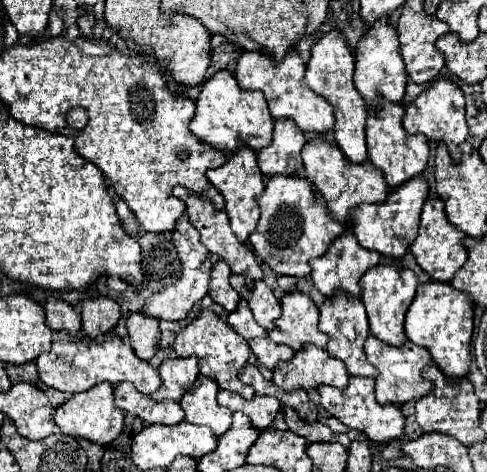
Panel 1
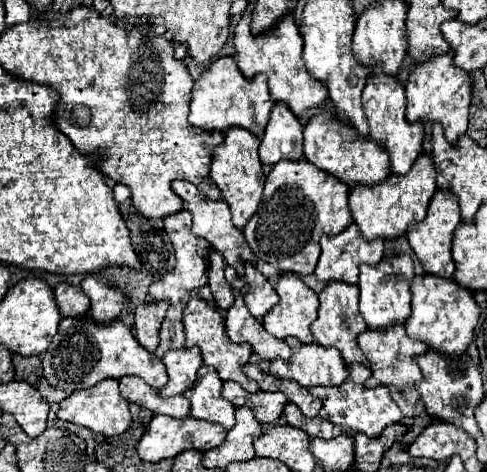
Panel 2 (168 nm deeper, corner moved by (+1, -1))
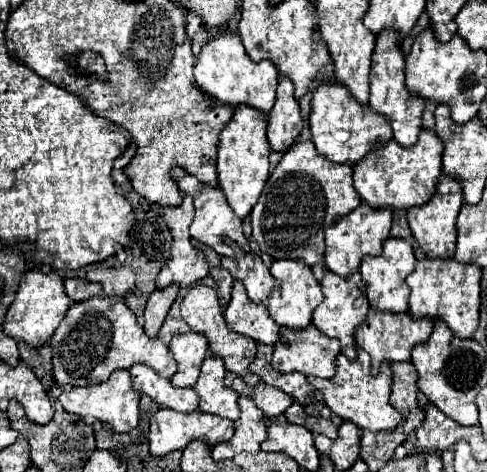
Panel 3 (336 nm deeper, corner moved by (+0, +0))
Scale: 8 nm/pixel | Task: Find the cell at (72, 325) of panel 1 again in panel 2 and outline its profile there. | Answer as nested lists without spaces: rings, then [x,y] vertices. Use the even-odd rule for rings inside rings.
[[[61,282],[55,288],[55,300],[63,316],[83,316],[89,312],[89,296],[67,282]]]

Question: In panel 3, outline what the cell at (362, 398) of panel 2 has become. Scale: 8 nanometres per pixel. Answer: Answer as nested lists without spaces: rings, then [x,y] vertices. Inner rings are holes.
[[[358,349],[358,359],[348,361],[344,355],[336,359],[336,375],[330,379],[308,377],[310,385],[322,391],[326,405],[336,413],[340,419],[354,423],[358,429],[368,431],[382,431],[394,429],[402,421],[402,413],[390,405],[390,387],[392,387],[392,371],[390,365],[382,365],[380,373],[374,377],[370,373],[370,355],[364,349]]]

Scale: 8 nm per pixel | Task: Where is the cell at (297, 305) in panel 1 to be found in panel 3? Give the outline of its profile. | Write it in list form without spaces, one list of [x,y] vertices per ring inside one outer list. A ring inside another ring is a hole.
[[[278,259],[272,263],[270,273],[274,275],[274,279],[278,281],[278,289],[272,291],[272,295],[268,297],[268,313],[274,319],[274,323],[278,323],[280,327],[292,329],[292,331],[302,331],[312,323],[312,311],[322,303],[324,295],[320,291],[320,283],[314,279],[312,271],[308,265],[298,263],[298,261],[290,261],[290,259]]]

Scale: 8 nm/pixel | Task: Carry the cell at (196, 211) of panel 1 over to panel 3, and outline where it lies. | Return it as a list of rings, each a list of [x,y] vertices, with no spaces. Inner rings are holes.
[[[174,167],[172,179],[176,181],[176,185],[178,185],[178,189],[180,189],[182,193],[192,195],[192,199],[194,199],[196,215],[194,215],[194,221],[192,221],[192,225],[190,225],[190,235],[192,235],[194,239],[198,239],[198,241],[210,245],[218,255],[224,255],[224,257],[230,257],[230,259],[236,259],[236,253],[234,253],[234,249],[232,249],[230,245],[224,243],[226,237],[228,237],[230,241],[234,241],[242,251],[250,251],[250,249],[248,249],[248,241],[246,241],[246,237],[244,237],[244,233],[242,233],[242,221],[240,221],[240,219],[234,215],[234,211],[230,209],[230,205],[228,205],[224,193],[222,193],[222,189],[218,189],[218,187],[216,187],[216,189],[206,187],[204,183],[200,183],[196,177],[192,177],[190,173],[186,173],[186,171],[180,169],[180,167]]]

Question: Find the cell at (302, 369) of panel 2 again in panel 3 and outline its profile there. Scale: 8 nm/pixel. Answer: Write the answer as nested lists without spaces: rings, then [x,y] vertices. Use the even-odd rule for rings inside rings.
[[[316,327],[306,331],[282,329],[284,343],[274,345],[272,367],[280,373],[302,373],[306,377],[332,377],[336,373],[334,361],[340,353],[340,343],[322,335]]]

